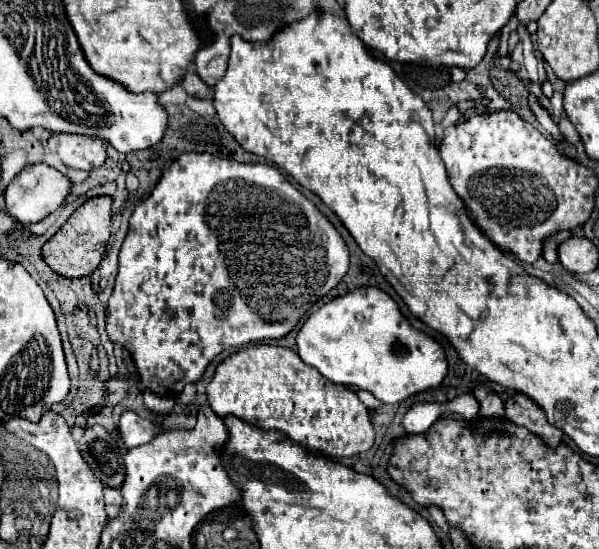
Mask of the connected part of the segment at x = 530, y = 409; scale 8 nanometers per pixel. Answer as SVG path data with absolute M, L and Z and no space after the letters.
M517 392L505 400L505 416L517 426L525 426L529 432L541 438L547 446L557 446L563 440L563 432L551 426L545 418L545 412L525 394Z

